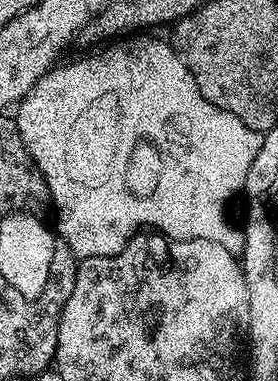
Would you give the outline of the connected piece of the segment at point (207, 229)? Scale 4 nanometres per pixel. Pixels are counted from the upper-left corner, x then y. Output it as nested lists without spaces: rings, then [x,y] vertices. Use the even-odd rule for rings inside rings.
[[[146,39],[143,43],[128,48],[127,51],[118,47],[115,51],[106,51],[103,55],[92,56],[91,59],[78,59],[75,63],[66,64],[63,62],[51,69],[43,79],[36,81],[36,85],[22,98],[21,103],[17,104],[16,122],[20,129],[20,137],[50,190],[52,219],[56,224],[58,236],[66,242],[68,249],[79,260],[120,253],[133,240],[130,238],[133,237],[137,227],[155,227],[156,230],[171,235],[171,240],[174,241],[183,239],[216,241],[234,255],[242,254],[246,236],[239,228],[237,231],[230,224],[230,219],[226,216],[226,206],[237,191],[239,194],[245,188],[248,169],[260,149],[262,135],[248,129],[248,125],[244,125],[240,117],[208,102],[200,93],[192,73],[184,65],[182,56],[169,42],[166,43],[161,43],[158,39]]]

